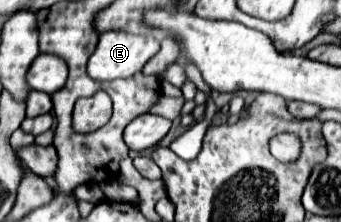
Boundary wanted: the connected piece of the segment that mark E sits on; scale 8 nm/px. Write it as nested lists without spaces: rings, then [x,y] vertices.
[[[106,31],[100,35],[96,51],[88,61],[88,75],[98,81],[132,77],[160,49],[154,35],[132,35],[124,31]]]

